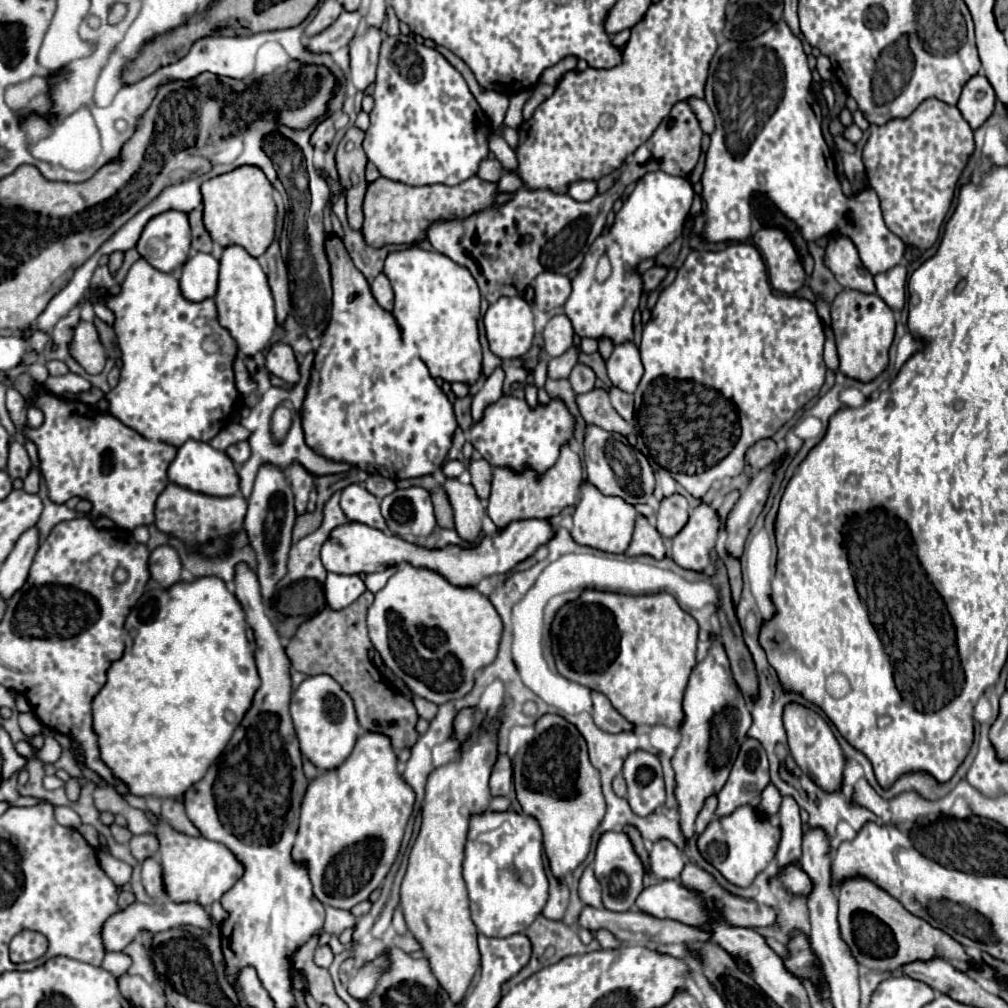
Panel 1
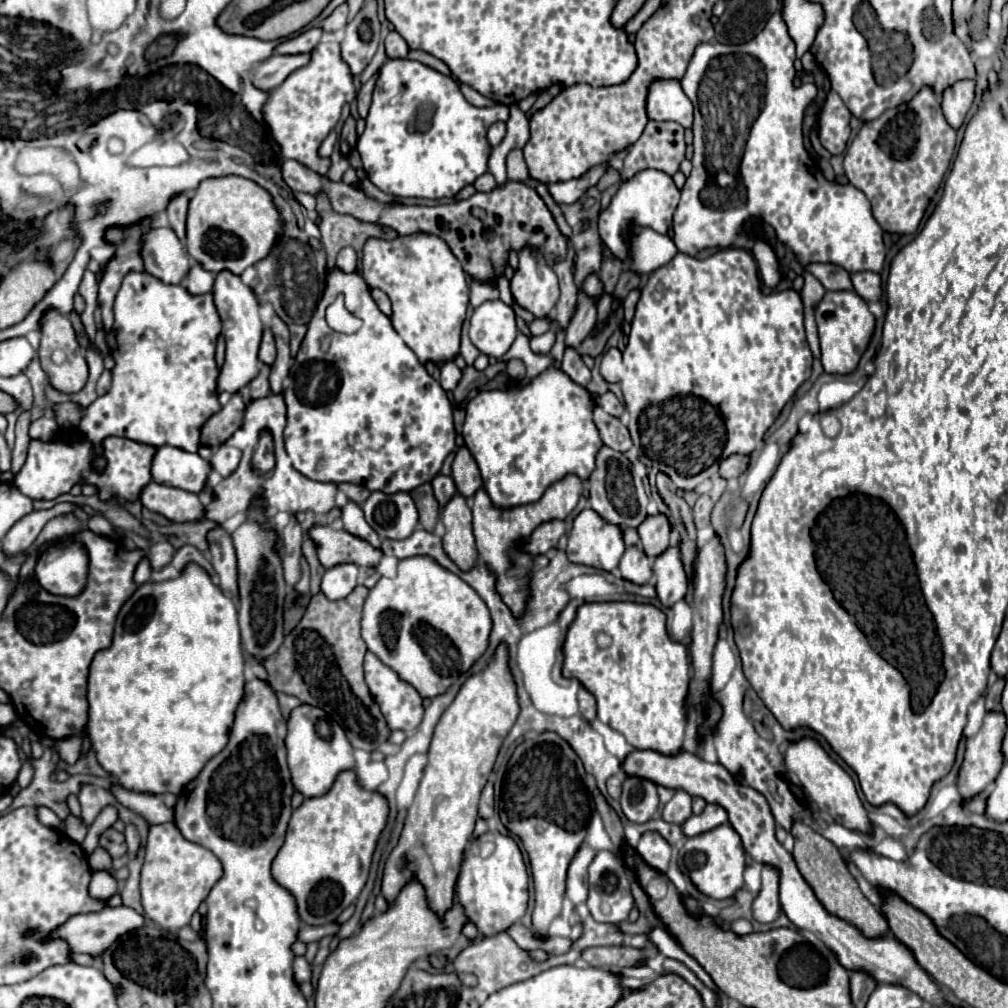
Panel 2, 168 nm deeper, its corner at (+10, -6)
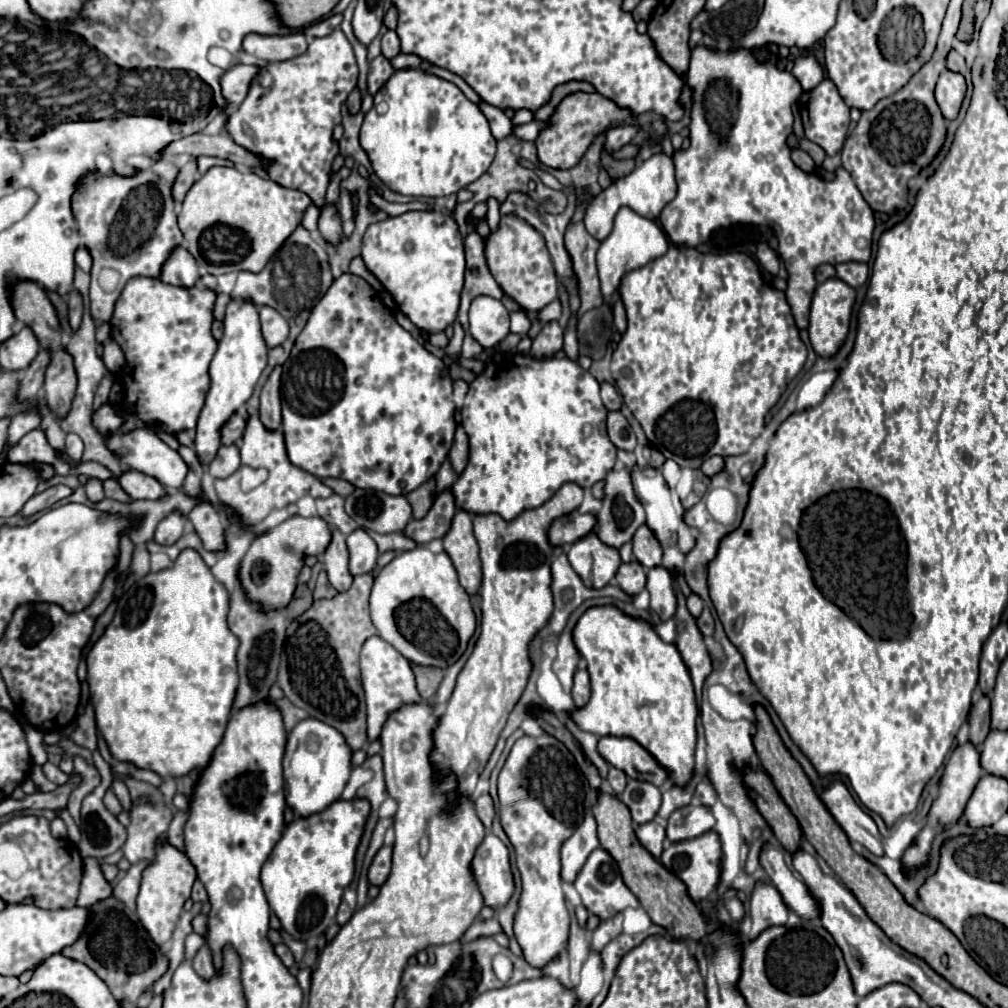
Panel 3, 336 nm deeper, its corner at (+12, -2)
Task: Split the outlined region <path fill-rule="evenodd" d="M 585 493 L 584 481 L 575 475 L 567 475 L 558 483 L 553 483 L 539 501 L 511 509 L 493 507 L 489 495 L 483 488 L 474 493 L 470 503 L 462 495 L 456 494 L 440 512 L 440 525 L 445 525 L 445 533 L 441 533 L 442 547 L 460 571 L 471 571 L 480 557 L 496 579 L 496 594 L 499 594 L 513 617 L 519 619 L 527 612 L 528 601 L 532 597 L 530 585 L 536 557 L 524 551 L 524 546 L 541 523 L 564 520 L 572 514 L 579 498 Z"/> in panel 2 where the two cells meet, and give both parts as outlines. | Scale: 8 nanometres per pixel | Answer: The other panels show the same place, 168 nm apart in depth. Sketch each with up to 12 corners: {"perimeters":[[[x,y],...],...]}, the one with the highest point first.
{"perimeters":[[[567,475],[539,501],[493,507],[470,500],[478,557],[517,619],[532,597],[541,523],[564,520],[586,493]],[[456,494],[440,512],[442,547],[460,571],[477,565],[468,499]]]}

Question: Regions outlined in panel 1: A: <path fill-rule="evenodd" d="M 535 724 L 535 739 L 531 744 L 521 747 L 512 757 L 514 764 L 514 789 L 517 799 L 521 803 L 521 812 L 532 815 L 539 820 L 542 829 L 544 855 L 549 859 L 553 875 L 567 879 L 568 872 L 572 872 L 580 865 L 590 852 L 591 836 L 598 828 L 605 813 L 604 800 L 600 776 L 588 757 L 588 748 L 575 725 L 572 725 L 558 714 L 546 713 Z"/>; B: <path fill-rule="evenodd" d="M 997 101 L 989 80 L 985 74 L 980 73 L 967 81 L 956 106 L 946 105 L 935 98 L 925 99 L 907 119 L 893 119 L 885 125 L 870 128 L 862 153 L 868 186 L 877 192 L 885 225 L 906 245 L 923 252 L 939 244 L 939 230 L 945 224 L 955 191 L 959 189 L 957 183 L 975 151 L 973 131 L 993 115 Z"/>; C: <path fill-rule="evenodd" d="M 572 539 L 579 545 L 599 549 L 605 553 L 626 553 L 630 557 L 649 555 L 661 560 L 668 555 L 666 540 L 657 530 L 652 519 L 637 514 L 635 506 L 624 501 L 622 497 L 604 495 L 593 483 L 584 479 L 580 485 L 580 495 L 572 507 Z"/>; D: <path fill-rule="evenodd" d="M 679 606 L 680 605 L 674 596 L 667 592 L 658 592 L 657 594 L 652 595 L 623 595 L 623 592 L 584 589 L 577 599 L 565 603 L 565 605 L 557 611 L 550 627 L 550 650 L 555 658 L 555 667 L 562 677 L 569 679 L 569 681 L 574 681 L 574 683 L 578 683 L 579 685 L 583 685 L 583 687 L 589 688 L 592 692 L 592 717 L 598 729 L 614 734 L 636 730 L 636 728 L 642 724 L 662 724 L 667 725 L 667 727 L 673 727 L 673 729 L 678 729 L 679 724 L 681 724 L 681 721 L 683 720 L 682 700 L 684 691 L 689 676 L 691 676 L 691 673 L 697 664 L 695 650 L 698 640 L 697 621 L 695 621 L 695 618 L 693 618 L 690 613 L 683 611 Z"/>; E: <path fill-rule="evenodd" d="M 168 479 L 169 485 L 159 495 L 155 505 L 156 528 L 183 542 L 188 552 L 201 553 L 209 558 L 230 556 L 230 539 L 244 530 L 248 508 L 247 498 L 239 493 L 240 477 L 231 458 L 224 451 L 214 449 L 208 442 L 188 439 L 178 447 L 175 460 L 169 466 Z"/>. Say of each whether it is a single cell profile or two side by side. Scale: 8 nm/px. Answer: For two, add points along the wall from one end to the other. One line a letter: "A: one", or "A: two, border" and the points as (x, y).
A: one
B: two, border (956, 105), (964, 120), (974, 129)
C: two, border (637, 514), (630, 542), (625, 549), (626, 552)
D: two, border (592, 692), (594, 690), (600, 692), (620, 714), (636, 727)
E: two, border (169, 482), (189, 488), (195, 492), (202, 492), (205, 495), (230, 496), (238, 493)

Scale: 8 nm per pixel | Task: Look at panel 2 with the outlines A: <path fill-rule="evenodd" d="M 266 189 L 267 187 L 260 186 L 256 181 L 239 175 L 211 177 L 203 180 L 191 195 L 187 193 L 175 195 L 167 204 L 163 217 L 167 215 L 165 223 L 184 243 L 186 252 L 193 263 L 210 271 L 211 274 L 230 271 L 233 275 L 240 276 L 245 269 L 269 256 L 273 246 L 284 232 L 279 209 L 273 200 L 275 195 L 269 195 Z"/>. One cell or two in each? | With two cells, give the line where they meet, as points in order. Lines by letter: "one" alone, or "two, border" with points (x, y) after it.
A: two, border (191, 195), (188, 200), (185, 217), (184, 242)

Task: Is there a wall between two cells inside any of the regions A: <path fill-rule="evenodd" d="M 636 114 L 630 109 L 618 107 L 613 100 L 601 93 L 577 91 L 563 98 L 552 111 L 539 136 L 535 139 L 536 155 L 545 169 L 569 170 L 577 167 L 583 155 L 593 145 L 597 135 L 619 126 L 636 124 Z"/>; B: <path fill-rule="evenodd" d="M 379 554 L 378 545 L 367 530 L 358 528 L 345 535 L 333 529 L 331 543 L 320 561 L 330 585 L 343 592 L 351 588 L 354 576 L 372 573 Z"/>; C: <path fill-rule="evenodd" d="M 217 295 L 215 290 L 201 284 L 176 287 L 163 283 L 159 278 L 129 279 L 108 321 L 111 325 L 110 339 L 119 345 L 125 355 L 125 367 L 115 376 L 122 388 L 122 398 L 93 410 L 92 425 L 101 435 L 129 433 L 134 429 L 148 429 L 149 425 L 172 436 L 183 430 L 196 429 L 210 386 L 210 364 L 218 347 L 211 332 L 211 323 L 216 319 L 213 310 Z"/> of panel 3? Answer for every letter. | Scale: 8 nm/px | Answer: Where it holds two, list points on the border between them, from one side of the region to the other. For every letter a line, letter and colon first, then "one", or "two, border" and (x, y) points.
A: one
B: two, border (346, 535), (345, 543), (349, 555), (348, 570), (353, 576)
C: one

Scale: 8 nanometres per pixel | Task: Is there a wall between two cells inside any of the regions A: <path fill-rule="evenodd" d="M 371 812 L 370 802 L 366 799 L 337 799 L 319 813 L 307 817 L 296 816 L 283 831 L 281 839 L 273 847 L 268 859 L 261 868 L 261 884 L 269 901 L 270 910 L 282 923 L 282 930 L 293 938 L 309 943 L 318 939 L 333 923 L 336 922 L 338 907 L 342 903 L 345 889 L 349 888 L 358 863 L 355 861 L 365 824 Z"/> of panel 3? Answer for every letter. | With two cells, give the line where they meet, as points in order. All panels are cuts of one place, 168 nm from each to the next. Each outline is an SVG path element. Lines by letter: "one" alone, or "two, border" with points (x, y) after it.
A: one

